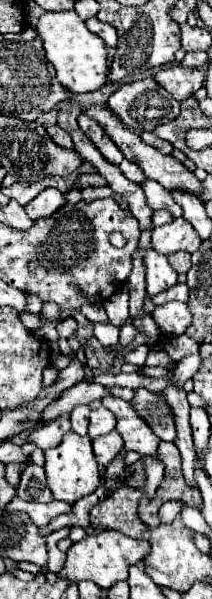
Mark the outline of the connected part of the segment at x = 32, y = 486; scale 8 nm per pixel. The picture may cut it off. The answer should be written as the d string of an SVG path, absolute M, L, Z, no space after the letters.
M30 463L20 477L20 483L16 487L16 495L24 501L40 501L40 503L52 501L54 497L52 497L48 483L46 483L44 467Z

